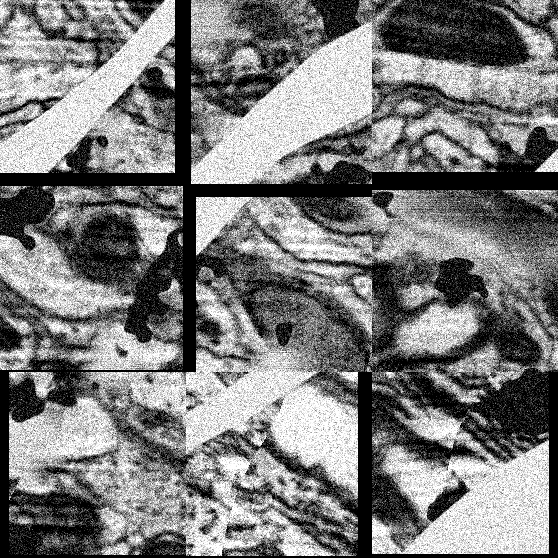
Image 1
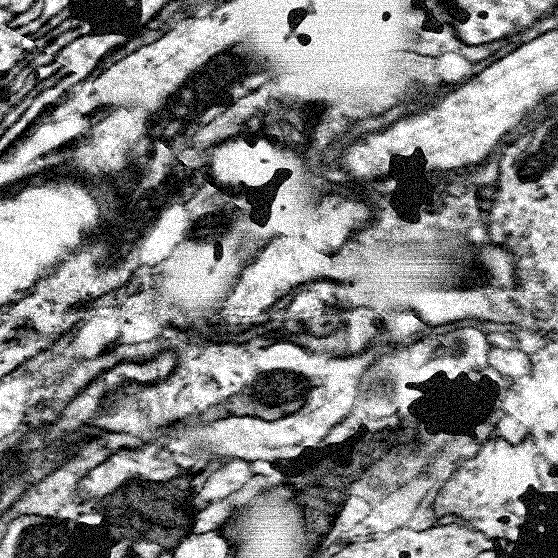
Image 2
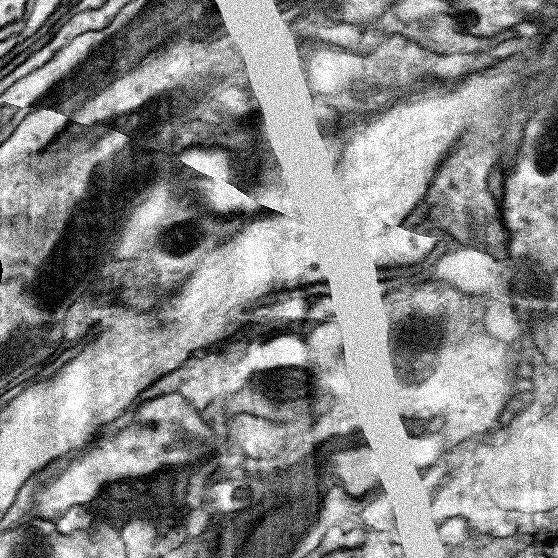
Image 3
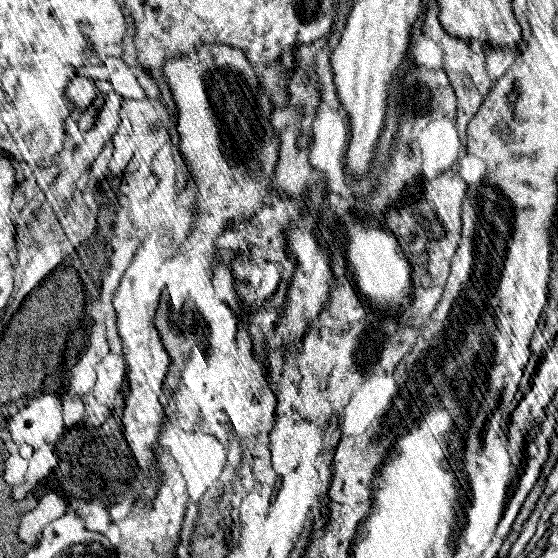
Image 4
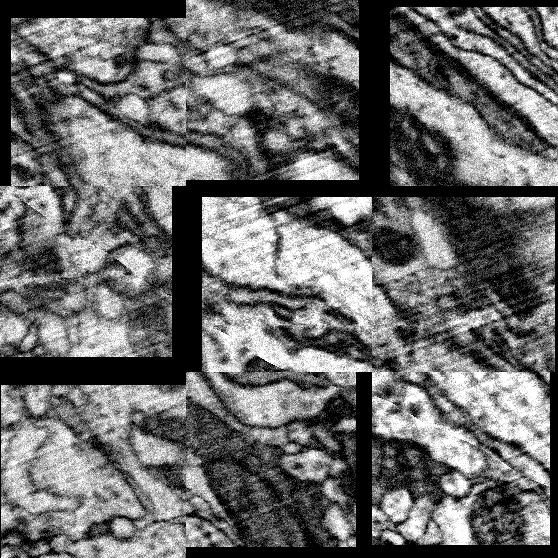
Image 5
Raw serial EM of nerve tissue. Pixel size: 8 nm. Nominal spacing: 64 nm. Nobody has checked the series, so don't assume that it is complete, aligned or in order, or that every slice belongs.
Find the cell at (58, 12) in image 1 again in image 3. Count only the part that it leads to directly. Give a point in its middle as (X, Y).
(548, 379)

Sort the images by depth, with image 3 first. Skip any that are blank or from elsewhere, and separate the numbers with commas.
3, 5, 2, 4, 1

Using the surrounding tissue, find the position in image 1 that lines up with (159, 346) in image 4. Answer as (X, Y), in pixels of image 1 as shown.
(358, 234)

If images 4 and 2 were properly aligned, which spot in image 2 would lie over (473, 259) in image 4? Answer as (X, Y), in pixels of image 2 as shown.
(247, 74)

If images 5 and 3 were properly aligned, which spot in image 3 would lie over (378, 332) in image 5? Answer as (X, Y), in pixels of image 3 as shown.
(198, 323)

